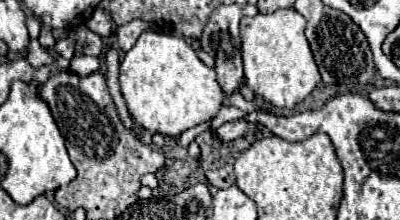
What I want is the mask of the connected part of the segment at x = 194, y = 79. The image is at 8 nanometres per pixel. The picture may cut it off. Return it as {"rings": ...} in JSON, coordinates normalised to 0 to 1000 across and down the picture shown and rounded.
{"rings":[[[358,141],[328,232],[313,241],[298,323],[298,386],[338,559],[378,605],[443,623],[458,595],[528,550],[563,450],[543,341],[448,168],[393,141]]]}

